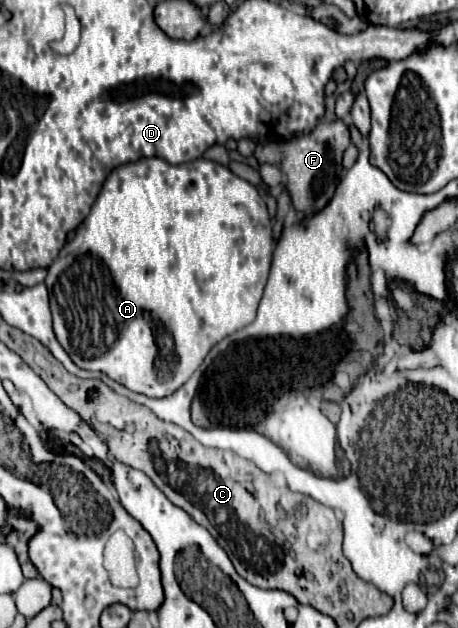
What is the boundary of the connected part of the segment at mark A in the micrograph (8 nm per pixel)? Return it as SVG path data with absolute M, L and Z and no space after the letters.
M161 157L139 159L137 163L123 165L109 175L87 219L75 231L75 237L63 247L55 263L49 265L45 285L49 289L49 299L51 299L53 331L57 335L57 341L69 353L69 357L77 367L103 371L117 383L129 387L131 391L145 393L149 397L171 395L193 375L193 371L201 365L201 361L205 359L205 355L215 343L219 343L221 339L239 331L241 327L249 325L255 319L257 307L269 277L271 253L273 253L273 225L271 225L265 197L259 193L255 185L231 173L225 165L219 165L207 159L195 159L183 165L169 165Z

